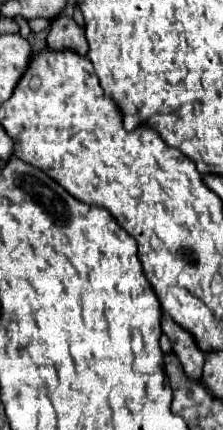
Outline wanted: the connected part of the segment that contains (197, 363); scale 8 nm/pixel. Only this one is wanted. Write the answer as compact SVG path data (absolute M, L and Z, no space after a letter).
M163 313L161 319L161 327L167 333L167 337L171 339L173 351L179 357L179 361L183 363L185 373L191 379L199 379L201 371L203 371L203 361L205 361L205 353L199 351L193 335L189 331L183 331L167 313Z

